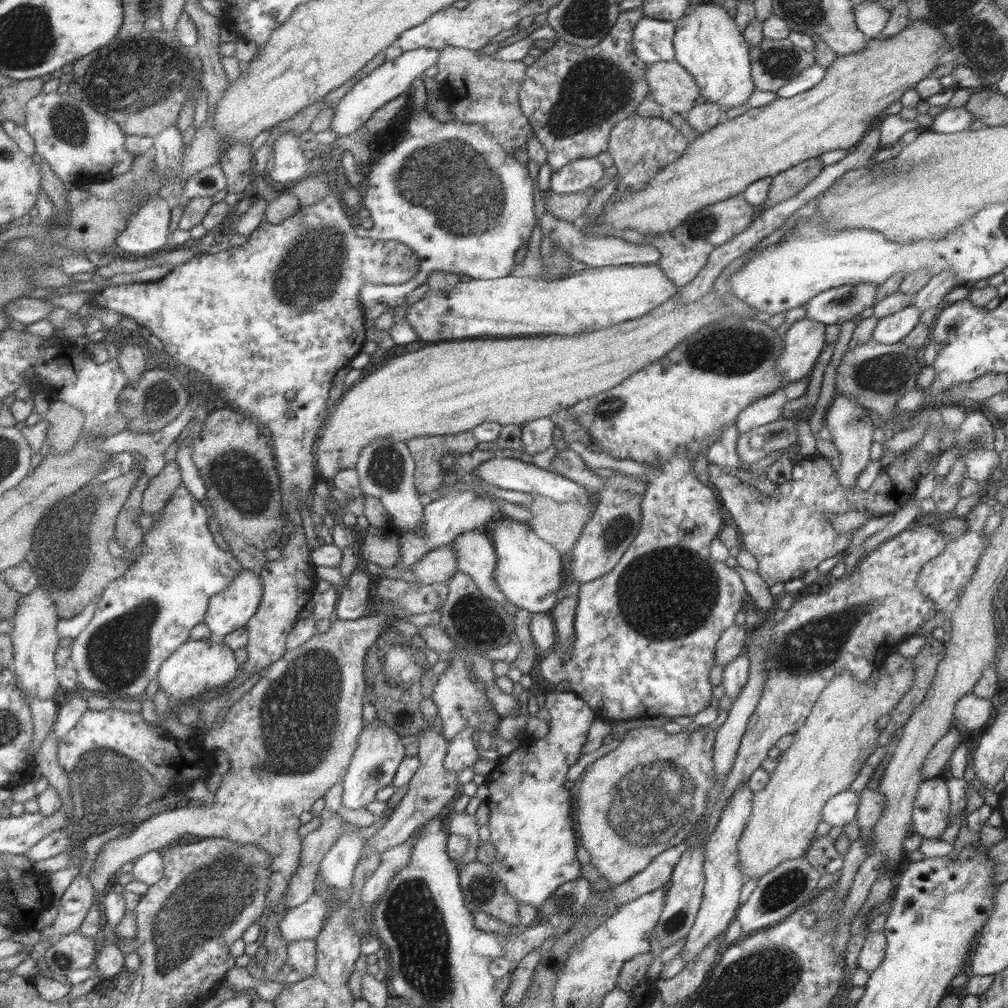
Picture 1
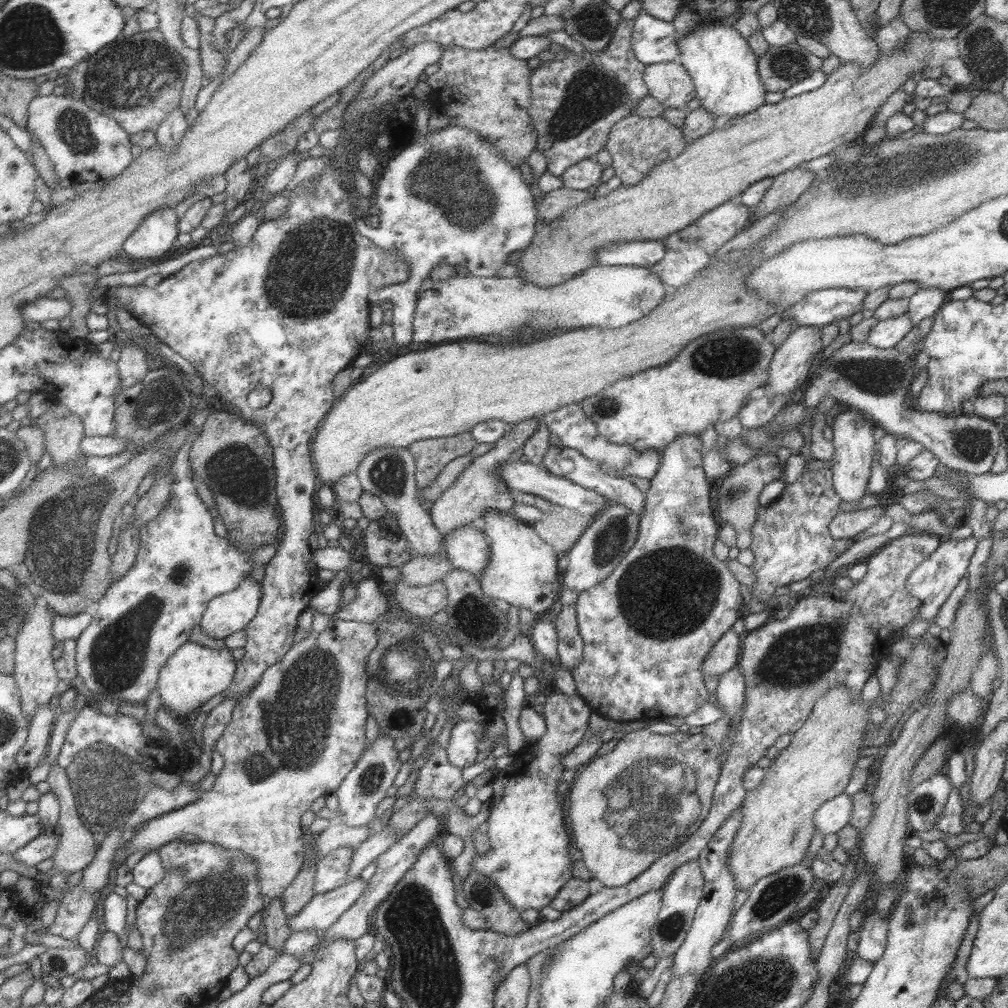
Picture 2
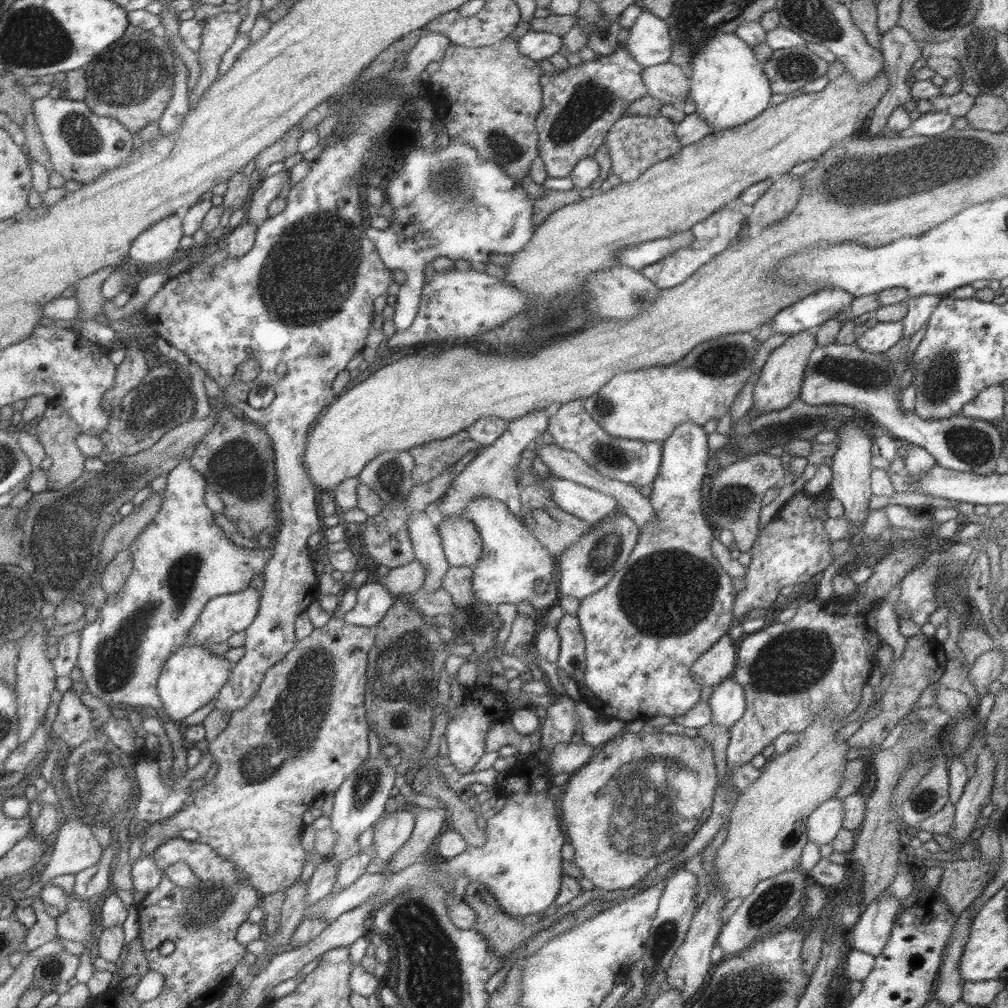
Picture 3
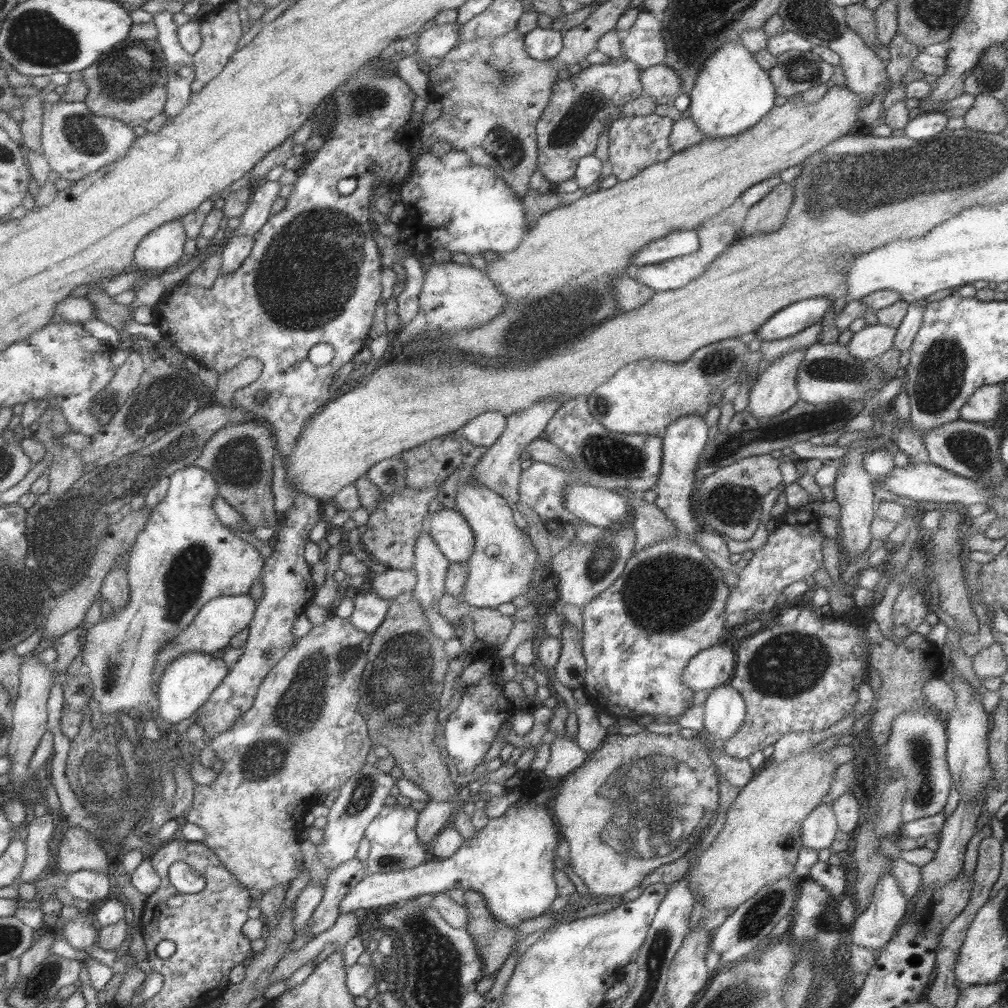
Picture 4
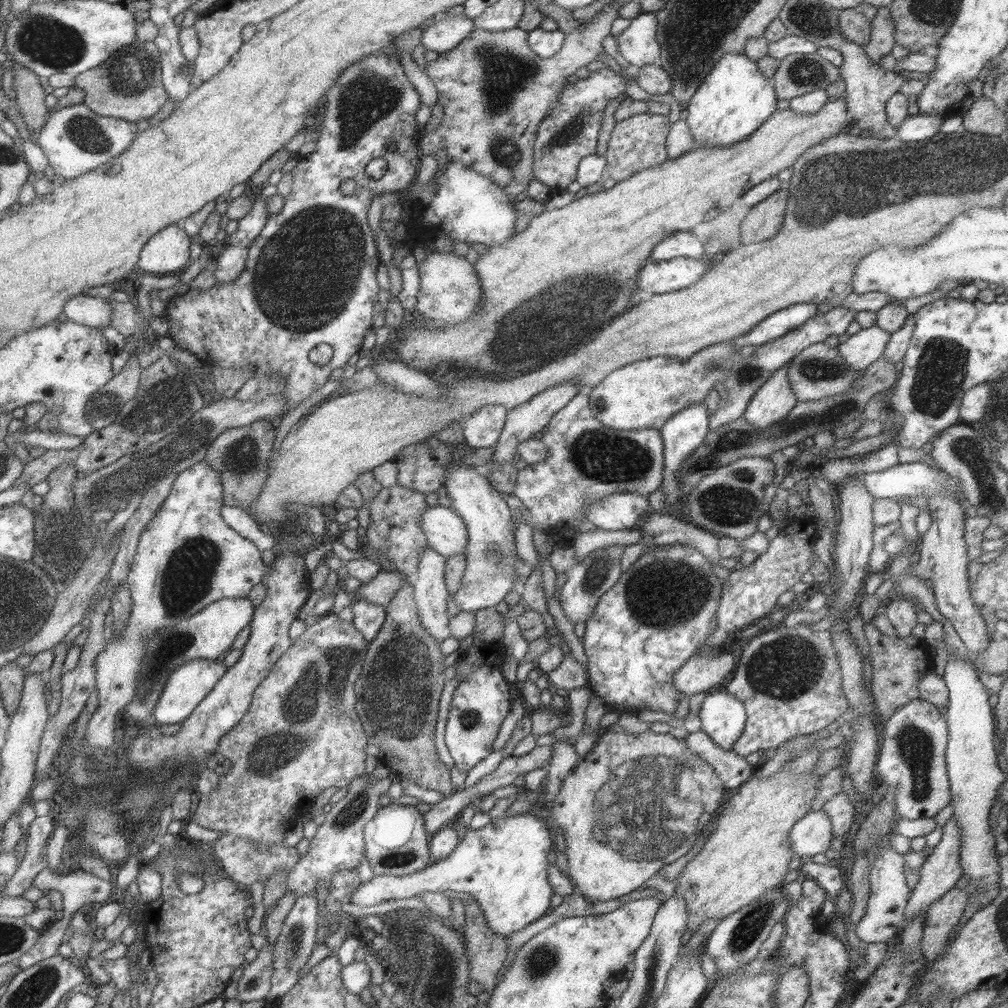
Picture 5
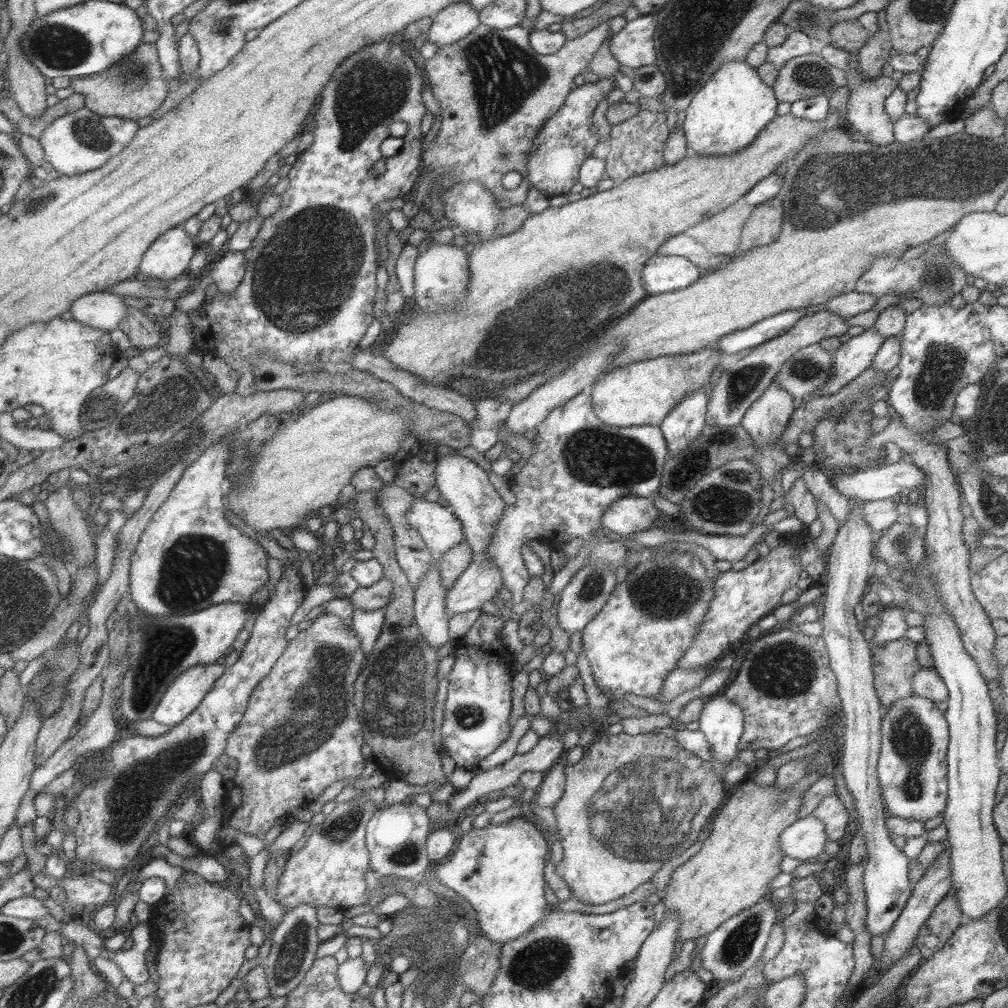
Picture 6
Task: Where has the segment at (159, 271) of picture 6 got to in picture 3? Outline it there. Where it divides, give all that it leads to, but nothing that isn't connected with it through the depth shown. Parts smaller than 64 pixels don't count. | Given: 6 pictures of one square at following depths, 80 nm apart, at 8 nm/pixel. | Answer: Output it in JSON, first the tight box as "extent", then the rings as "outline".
{"extent":[127,213,184,266],"outline":[[[175,213],[152,222],[131,241],[127,256],[143,265],[168,266],[179,246],[179,239],[184,235],[181,223]]]}

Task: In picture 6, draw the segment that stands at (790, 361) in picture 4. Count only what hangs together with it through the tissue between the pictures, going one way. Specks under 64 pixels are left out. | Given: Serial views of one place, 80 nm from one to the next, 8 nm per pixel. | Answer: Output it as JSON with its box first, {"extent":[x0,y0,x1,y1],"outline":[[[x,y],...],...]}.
{"extent":[740,381,795,486],"outline":[[[772,381],[741,418],[740,426],[746,430],[747,436],[753,442],[753,448],[755,448],[755,455],[751,455],[747,460],[752,462],[760,472],[762,486],[771,484],[775,475],[782,474],[788,469],[790,456],[787,456],[781,447],[777,447],[775,442],[779,442],[779,434],[783,434],[783,429],[787,426],[794,406],[795,400],[785,393],[785,390],[779,390],[779,386]]]}

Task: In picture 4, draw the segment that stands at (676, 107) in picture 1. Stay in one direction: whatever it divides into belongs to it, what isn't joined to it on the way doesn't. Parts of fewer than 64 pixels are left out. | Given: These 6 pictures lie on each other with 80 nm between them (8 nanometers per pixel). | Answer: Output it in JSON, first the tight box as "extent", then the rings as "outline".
{"extent":[640,63,681,98],"outline":[[[659,63],[640,69],[640,83],[643,94],[655,98],[672,96],[675,98],[681,92],[681,79],[675,69]]]}

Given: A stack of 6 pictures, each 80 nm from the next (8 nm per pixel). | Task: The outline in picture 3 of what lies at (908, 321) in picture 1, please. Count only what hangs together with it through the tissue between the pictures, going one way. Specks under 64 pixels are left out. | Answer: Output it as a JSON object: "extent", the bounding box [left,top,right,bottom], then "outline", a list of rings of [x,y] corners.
{"extent":[855,321,903,353],"outline":[[[877,321],[871,328],[857,331],[855,344],[864,351],[884,353],[902,338],[903,329],[902,321],[890,323]]]}

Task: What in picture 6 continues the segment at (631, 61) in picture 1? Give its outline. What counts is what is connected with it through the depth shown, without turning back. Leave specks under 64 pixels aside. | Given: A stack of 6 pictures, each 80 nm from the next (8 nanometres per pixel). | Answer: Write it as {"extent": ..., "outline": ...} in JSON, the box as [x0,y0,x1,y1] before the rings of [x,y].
{"extent":[526,78,613,197],"outline":[[[606,78],[572,86],[559,110],[545,121],[533,139],[533,146],[526,162],[530,186],[538,188],[549,197],[569,193],[569,189],[578,182],[580,164],[590,156],[599,139],[597,128],[591,121],[593,110],[612,88],[613,81]]]}

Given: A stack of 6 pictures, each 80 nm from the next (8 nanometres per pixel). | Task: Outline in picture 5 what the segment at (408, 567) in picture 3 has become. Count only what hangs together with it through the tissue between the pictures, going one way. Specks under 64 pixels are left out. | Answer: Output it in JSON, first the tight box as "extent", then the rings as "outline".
{"extent":[350,570,406,606],"outline":[[[380,570],[371,580],[361,584],[360,588],[350,596],[354,600],[363,599],[371,604],[385,606],[396,591],[402,587],[406,577],[399,571]]]}

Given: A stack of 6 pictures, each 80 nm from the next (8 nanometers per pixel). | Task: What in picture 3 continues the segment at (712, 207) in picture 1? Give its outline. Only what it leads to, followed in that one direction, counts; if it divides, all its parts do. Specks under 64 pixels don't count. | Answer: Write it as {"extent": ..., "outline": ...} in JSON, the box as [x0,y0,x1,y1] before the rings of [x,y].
{"extent":[640,207,745,289],"outline":[[[728,207],[715,211],[702,221],[696,222],[689,228],[692,241],[685,246],[675,249],[666,257],[661,258],[653,264],[649,264],[640,270],[651,282],[661,289],[670,289],[672,286],[681,284],[688,276],[691,276],[700,266],[709,262],[716,254],[725,250],[729,245],[735,243],[739,238],[739,226],[745,220],[739,211],[732,211]]]}

